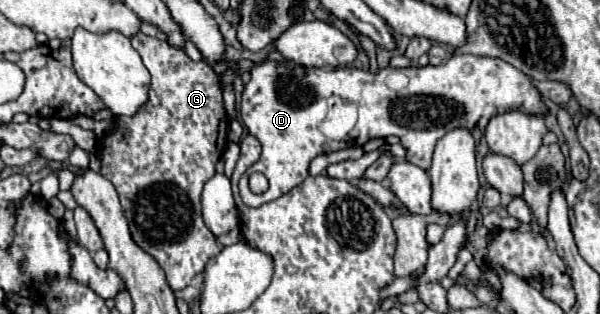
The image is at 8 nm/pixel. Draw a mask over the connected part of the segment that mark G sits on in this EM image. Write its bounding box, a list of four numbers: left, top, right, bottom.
[99,32,229,290]

